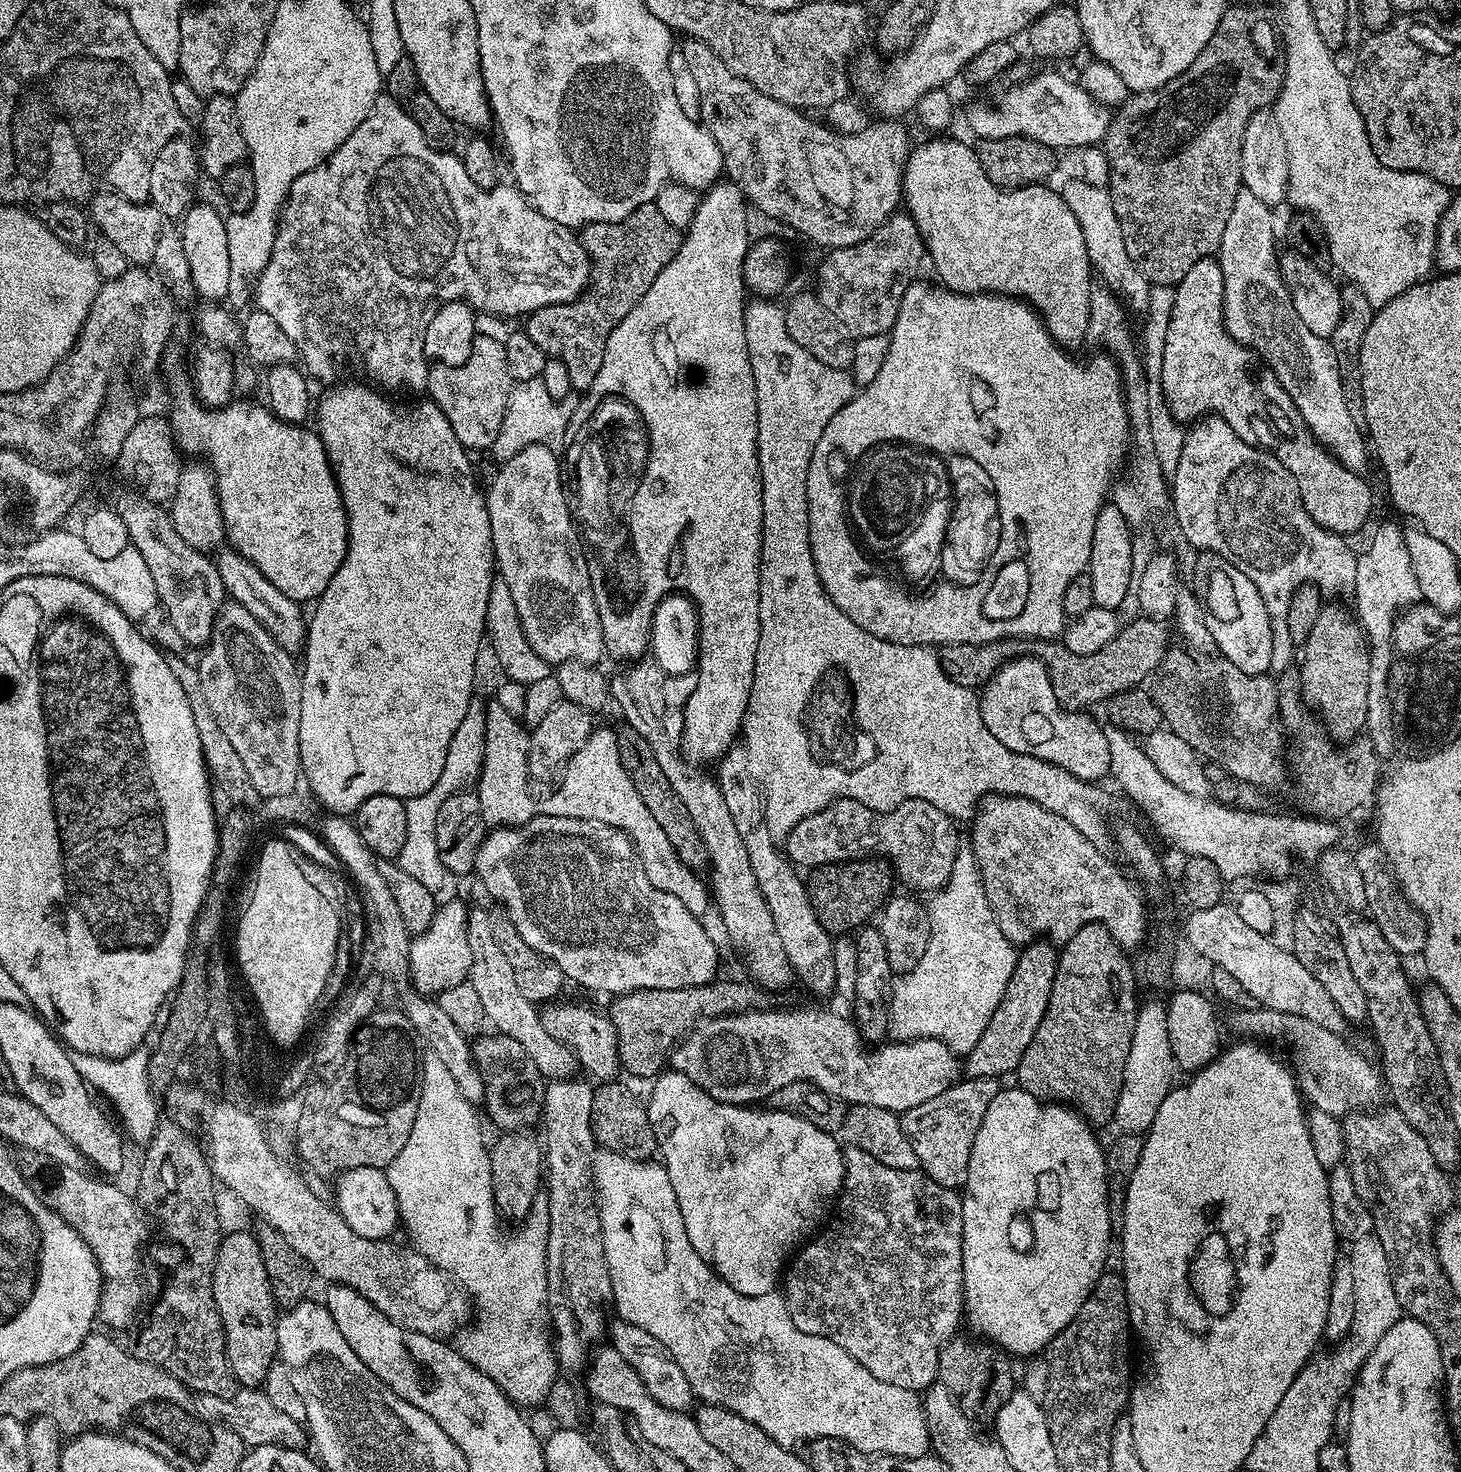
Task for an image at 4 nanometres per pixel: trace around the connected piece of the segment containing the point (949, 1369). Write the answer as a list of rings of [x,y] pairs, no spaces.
[[[957,1334],[950,1342],[946,1342],[946,1346],[942,1346],[938,1358],[939,1383],[946,1385],[961,1405],[968,1406],[972,1396],[984,1396],[989,1409],[995,1410],[1017,1391],[1017,1377],[1016,1380],[1012,1377],[1012,1368],[1007,1364],[1010,1360],[1007,1352],[997,1348],[995,1344],[971,1339],[967,1340],[963,1334]]]

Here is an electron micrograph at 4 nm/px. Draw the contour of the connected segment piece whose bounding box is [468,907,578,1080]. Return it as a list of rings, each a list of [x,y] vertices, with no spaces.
[[[472,908],[468,914],[468,941],[472,951],[472,969],[468,972],[468,980],[478,990],[478,998],[482,1001],[482,1010],[487,1023],[492,1024],[497,1033],[514,1038],[519,1042],[526,1054],[534,1058],[534,1066],[538,1066],[540,1075],[549,1079],[567,1079],[577,1071],[576,1055],[566,1045],[546,1034],[546,1026],[542,1026],[537,1005],[532,1004],[518,990],[518,982],[514,978],[514,969],[510,967],[510,958],[502,954],[502,946],[494,938],[492,917],[487,911]]]

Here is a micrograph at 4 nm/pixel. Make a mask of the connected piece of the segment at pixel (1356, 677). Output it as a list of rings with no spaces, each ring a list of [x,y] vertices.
[[[1332,602],[1325,603],[1322,614],[1310,638],[1303,644],[1304,661],[1300,664],[1300,692],[1318,717],[1321,725],[1328,728],[1327,735],[1336,742],[1357,739],[1368,720],[1370,652],[1368,637],[1360,621],[1350,611]]]

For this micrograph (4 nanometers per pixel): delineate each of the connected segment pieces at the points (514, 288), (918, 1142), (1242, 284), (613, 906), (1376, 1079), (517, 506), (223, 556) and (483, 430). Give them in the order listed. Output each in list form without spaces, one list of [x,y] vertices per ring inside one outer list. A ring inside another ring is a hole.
[[[381,98],[358,126],[358,130],[354,130],[354,134],[350,134],[350,138],[346,138],[346,142],[342,142],[338,150],[330,153],[323,164],[314,166],[314,170],[306,170],[306,174],[293,180],[278,217],[270,262],[266,262],[262,274],[254,281],[254,304],[256,300],[255,307],[270,314],[270,318],[274,318],[278,326],[282,326],[286,338],[294,342],[299,359],[304,359],[303,367],[309,377],[332,380],[328,382],[339,381],[349,360],[354,367],[364,368],[365,374],[369,376],[367,379],[373,385],[381,389],[396,388],[400,384],[400,376],[414,371],[416,364],[425,363],[426,326],[430,326],[434,314],[438,314],[443,304],[449,304],[451,300],[462,300],[480,314],[524,318],[539,308],[578,300],[588,287],[592,279],[592,261],[588,259],[588,251],[584,249],[581,237],[573,229],[563,228],[558,222],[538,214],[538,210],[528,203],[528,197],[515,186],[490,189],[474,186],[474,181],[466,174],[463,159],[459,155],[452,155],[456,154],[451,151],[435,152],[426,142],[422,130],[418,130],[418,122],[414,122],[414,118],[410,118],[397,101]]]
[[[964,1078],[952,1084],[950,1090],[942,1090],[938,1098],[922,1102],[900,1116],[900,1125],[912,1147],[919,1171],[938,1186],[963,1189],[970,1170],[970,1150],[974,1150],[974,1138],[990,1102],[1002,1091],[1001,1085],[990,1078]]]
[[[1241,190],[1226,222],[1226,230],[1222,230],[1218,259],[1224,279],[1224,325],[1239,344],[1255,352],[1267,364],[1282,390],[1290,394],[1316,441],[1323,444],[1335,460],[1342,462],[1344,468],[1363,473],[1368,456],[1370,460],[1369,441],[1346,407],[1344,379],[1340,377],[1340,364],[1331,343],[1306,327],[1306,322],[1298,318],[1298,310],[1294,310],[1288,287],[1280,276],[1272,212],[1262,198],[1254,198],[1254,194]]]
[[[537,814],[525,824],[493,827],[480,844],[474,872],[480,875],[485,890],[496,899],[495,903],[507,912],[518,934],[522,934],[522,940],[557,964],[571,983],[573,980],[592,992],[623,994],[642,988],[642,982],[650,982],[644,960],[652,960],[654,964],[658,958],[650,944],[650,930],[626,930],[626,918],[640,914],[640,902],[644,902],[644,894],[638,894],[642,898],[636,902],[630,898],[636,896],[636,892],[642,892],[643,866],[639,859],[634,858],[633,852],[633,842],[628,833],[612,825],[582,818]],[[636,934],[646,942],[640,942],[638,958],[632,962],[632,958],[628,958],[628,948],[630,936]]]
[[[1253,1006],[1241,1011],[1240,1032],[1244,1038],[1276,1040],[1283,1032],[1288,1032],[1292,1043],[1292,1056],[1296,1059],[1294,1072],[1303,1099],[1312,1108],[1326,1110],[1326,1114],[1337,1118],[1349,1115],[1350,1110],[1368,1110],[1382,1092],[1382,1072],[1376,1068],[1356,1048],[1351,1048],[1339,1032],[1331,1032],[1318,1022],[1310,1022],[1305,1016],[1291,1016],[1278,1010]],[[1260,1036],[1265,1036],[1260,1037]],[[1309,1100],[1309,1101],[1308,1101]]]
[[[546,443],[527,445],[520,452],[514,454],[509,460],[503,461],[499,465],[500,473],[492,480],[492,485],[486,488],[486,499],[488,502],[488,513],[490,514],[490,530],[492,531],[492,545],[496,551],[496,567],[498,574],[506,580],[510,586],[511,597],[517,606],[517,614],[520,619],[522,630],[525,632],[526,642],[551,666],[561,664],[567,660],[577,660],[587,664],[599,665],[600,659],[605,659],[604,639],[602,638],[602,622],[598,618],[598,606],[596,605],[596,595],[592,589],[592,570],[589,557],[584,556],[585,545],[582,543],[581,533],[578,525],[572,518],[572,511],[568,509],[568,497],[566,495],[566,484],[562,479],[562,464],[555,456],[553,449]]]
[[[235,550],[227,551],[217,551],[214,556],[225,593],[235,603],[250,610],[250,614],[254,614],[254,618],[258,618],[258,622],[266,626],[270,638],[274,638],[274,642],[278,642],[282,650],[293,654],[299,653],[308,638],[306,612],[300,609],[303,607],[294,598],[286,598],[286,594],[282,594],[282,590],[278,590],[278,586],[274,586],[274,582],[270,582],[270,578],[266,578],[266,574],[258,570],[258,566],[254,566],[254,562],[250,562]]]
[[[477,335],[472,343],[472,353],[462,366],[436,364],[428,372],[427,395],[440,407],[442,414],[450,418],[450,426],[464,449],[491,449],[498,438],[507,412],[508,396],[512,392],[514,381],[508,373],[508,359],[503,344],[494,338]]]

